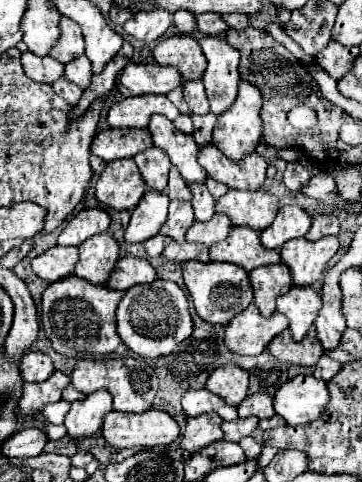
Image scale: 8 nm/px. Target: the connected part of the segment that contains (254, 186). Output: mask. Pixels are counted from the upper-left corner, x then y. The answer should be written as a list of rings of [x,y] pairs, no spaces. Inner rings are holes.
[[[210,144],[200,150],[198,162],[210,178],[214,178],[216,182],[222,182],[234,190],[256,192],[264,186],[264,180],[266,180],[268,164],[256,152],[250,154],[250,158],[246,158],[246,162],[242,162],[242,166],[234,166],[234,162],[228,162],[228,158],[224,154],[220,154],[220,150],[214,150],[214,146]]]

